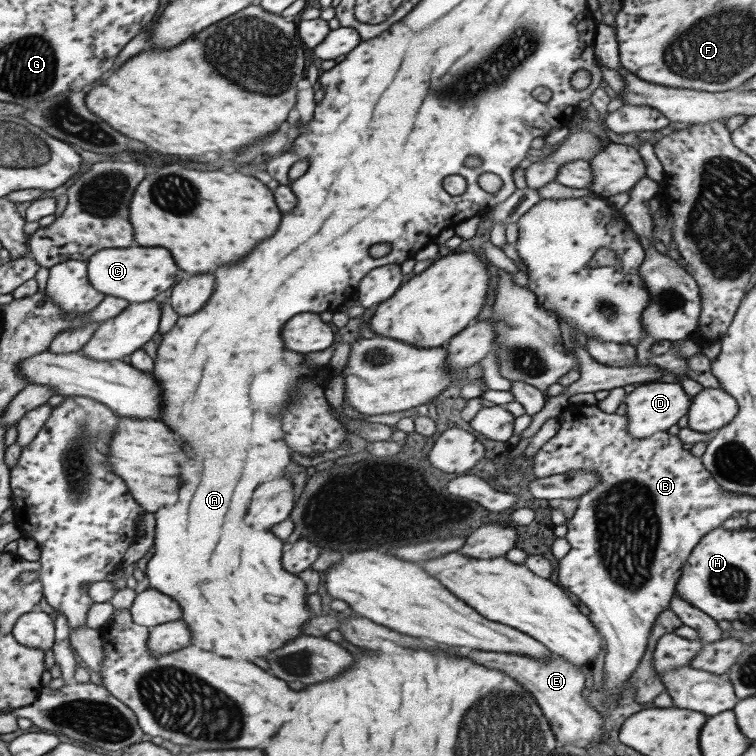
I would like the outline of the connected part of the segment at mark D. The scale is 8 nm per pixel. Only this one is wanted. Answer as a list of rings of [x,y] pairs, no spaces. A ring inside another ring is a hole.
[[[662,379],[653,383],[636,384],[635,389],[624,398],[629,438],[641,440],[677,424],[677,420],[686,414],[690,399],[691,397],[683,391],[678,381]]]

